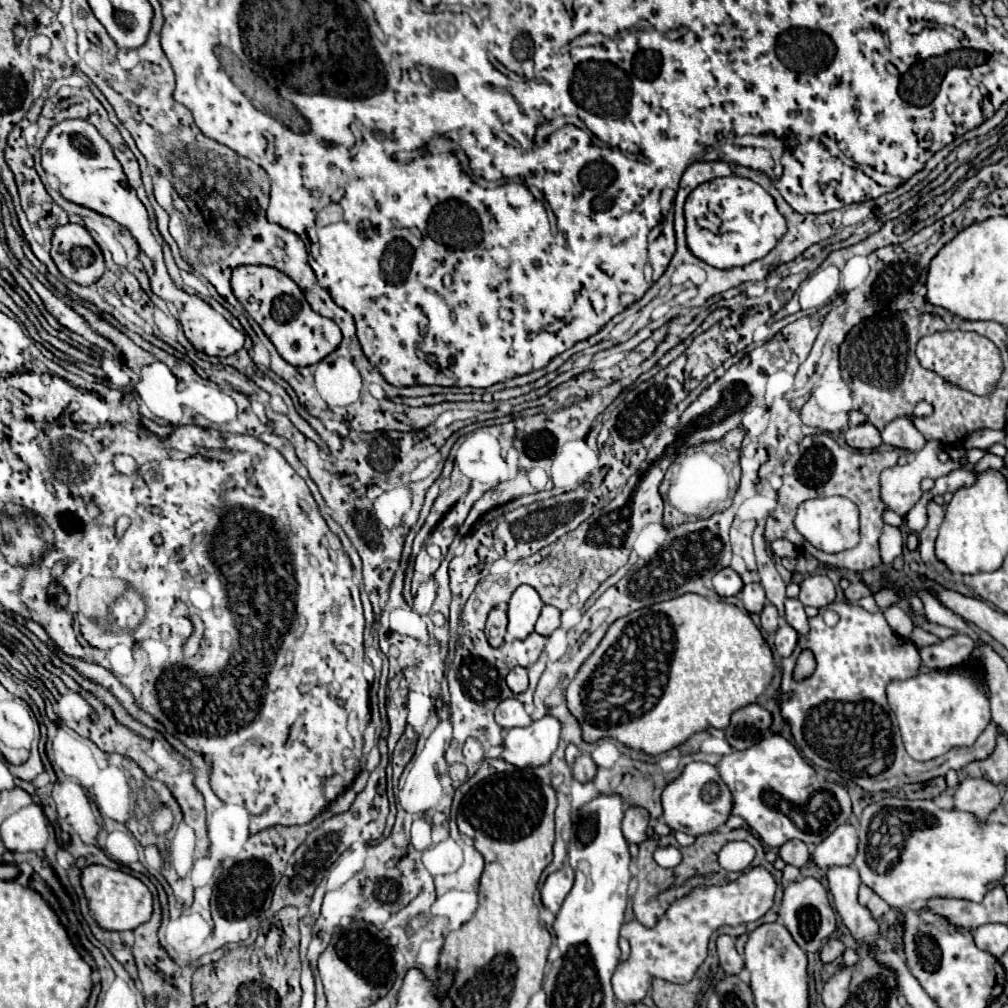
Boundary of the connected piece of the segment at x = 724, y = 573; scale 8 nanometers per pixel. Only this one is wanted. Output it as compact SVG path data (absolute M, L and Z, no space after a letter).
M724 568L720 570L714 578L712 578L712 586L714 586L714 592L720 596L720 598L728 598L728 596L736 596L740 594L742 590L742 580L740 576L732 570L732 568Z

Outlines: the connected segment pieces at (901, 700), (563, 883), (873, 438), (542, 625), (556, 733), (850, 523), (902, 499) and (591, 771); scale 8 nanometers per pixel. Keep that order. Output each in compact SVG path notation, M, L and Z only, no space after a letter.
M972 664L960 666L950 674L922 672L908 680L892 680L886 688L888 704L896 710L898 726L906 752L914 760L932 760L956 746L970 746L990 722L990 700L974 686L970 674L978 672Z
M564 864L560 870L552 872L540 890L542 904L548 910L558 912L564 902L564 896L568 896L570 888L572 888L572 880L574 880L574 872L572 872L570 864Z
M864 422L846 432L846 442L848 442L848 446L858 448L858 450L874 450L882 444L882 438L880 438L880 430L876 426Z
M544 606L534 632L538 632L540 636L550 636L558 626L560 626L560 612L554 606Z
M552 716L532 722L528 728L512 728L504 732L502 758L518 768L536 768L550 760L560 740L560 722Z
M842 496L830 498L814 498L806 500L798 506L796 514L796 530L818 550L824 552L840 552L854 548L858 542L858 520L856 520L856 504Z
M926 442L926 446L916 454L906 466L892 466L882 472L882 500L894 512L908 512L912 504L920 498L920 480L924 476L946 476L948 472L960 468L964 460L948 460L942 464L938 458L938 442Z
M580 754L572 766L572 774L574 774L574 780L586 784L586 782L592 782L594 776L596 776L596 764L592 762L592 758L588 754Z

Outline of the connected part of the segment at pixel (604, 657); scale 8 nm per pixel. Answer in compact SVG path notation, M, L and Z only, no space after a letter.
M684 594L616 620L592 656L580 666L572 684L568 684L566 706L578 720L584 742L614 738L632 750L656 756L710 726L724 730L736 710L756 702L772 676L772 650L746 612L722 600Z

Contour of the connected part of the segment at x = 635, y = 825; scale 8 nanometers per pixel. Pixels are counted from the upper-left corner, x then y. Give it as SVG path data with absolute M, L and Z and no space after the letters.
M636 806L626 808L622 820L622 832L628 844L640 844L647 839L658 840L657 835L647 836L646 826L648 826L648 812L644 812L644 808L636 808Z

